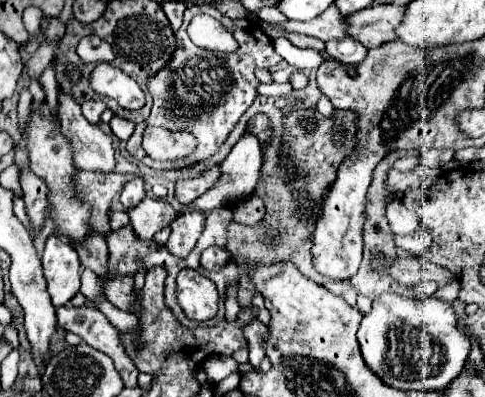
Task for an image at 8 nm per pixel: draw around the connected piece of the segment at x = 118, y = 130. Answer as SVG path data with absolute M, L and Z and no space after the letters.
M113 117L109 125L111 125L113 135L119 137L121 141L127 141L131 137L131 133L133 133L133 127L135 127L133 121L127 121L127 119L121 119L121 117Z

